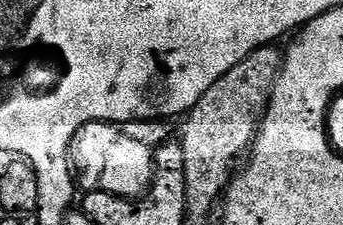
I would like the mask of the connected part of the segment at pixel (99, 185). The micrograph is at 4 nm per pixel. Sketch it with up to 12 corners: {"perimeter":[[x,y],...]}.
{"perimeter":[[104,122],[70,144],[82,189],[140,198],[154,149]]}

